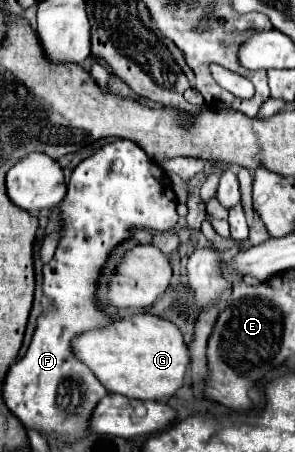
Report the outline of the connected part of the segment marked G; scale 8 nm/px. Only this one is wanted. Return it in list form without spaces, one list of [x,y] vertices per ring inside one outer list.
[[[139,313],[123,319],[113,319],[107,327],[89,329],[71,341],[75,357],[85,363],[107,391],[131,399],[161,399],[171,397],[183,387],[187,371],[187,347],[181,331],[155,315]]]

